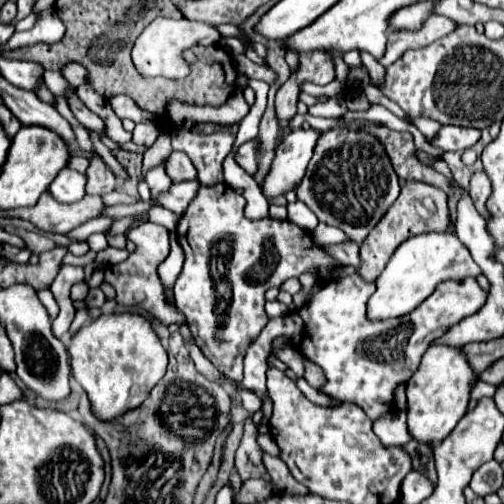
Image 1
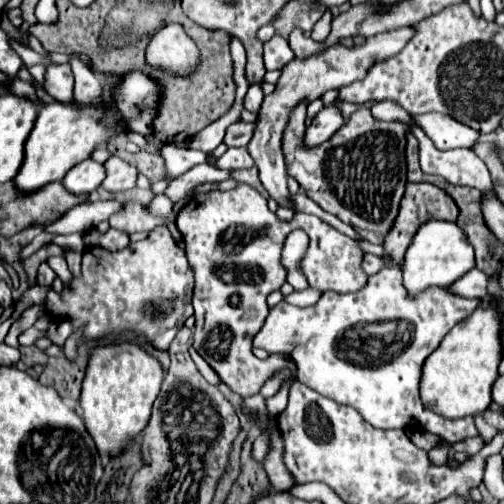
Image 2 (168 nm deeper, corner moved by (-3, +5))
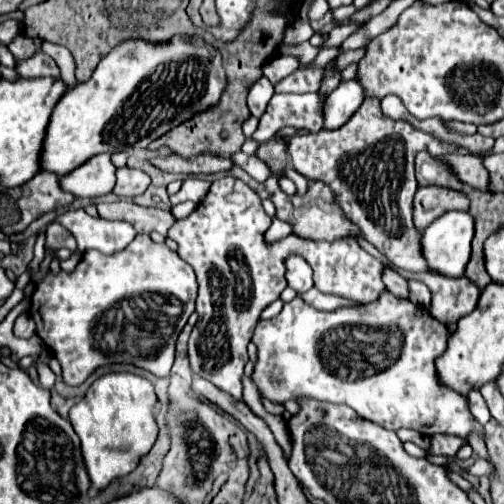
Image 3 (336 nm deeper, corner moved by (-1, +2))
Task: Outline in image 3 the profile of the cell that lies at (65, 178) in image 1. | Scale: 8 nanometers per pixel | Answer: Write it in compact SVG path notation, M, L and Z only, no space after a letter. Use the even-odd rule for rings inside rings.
M94 155L84 165L60 177L60 185L76 197L100 197L112 191L116 183L114 171L116 167L110 163L110 155Z

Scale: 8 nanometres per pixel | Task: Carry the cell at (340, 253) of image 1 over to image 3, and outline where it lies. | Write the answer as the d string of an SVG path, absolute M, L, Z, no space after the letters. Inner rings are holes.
M384 267L384 271L382 271L382 279L384 279L384 285L390 289L390 291L394 291L394 295L398 295L398 297L408 297L408 285L406 285L406 279L398 273L398 271L394 271L392 267Z

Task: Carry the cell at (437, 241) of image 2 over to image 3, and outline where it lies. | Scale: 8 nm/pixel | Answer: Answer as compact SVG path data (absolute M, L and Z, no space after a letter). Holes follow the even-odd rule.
M448 211L438 217L422 235L422 257L430 269L430 273L438 273L444 277L462 277L466 271L466 263L470 261L470 241L474 235L474 221L468 213Z

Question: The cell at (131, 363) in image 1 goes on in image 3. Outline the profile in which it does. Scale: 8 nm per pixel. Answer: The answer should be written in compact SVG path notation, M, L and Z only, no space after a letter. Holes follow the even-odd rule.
M108 373L104 377L100 377L98 381L94 381L88 389L88 393L84 395L84 399L74 405L70 409L70 423L74 427L74 431L78 433L78 437L82 439L82 455L86 459L86 467L90 471L90 481L92 481L92 489L104 489L114 477L118 475L126 475L130 473L142 455L146 455L150 451L150 447L156 441L156 421L152 417L152 405L156 403L156 393L154 393L154 385L134 373Z

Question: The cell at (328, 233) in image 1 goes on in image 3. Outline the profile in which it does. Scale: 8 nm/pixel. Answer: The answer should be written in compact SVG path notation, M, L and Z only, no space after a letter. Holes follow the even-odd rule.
M408 279L409 299L418 306L429 307L431 303L431 292L421 281Z

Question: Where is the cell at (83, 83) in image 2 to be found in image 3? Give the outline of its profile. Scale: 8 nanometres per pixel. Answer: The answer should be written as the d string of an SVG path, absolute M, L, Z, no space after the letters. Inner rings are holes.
M46 41L42 43L42 51L46 55L50 55L58 63L58 67L62 71L60 77L66 83L66 91L74 89L78 85L78 81L76 81L76 61L74 61L72 53L66 47L62 47L62 45L52 45L52 43L46 43Z

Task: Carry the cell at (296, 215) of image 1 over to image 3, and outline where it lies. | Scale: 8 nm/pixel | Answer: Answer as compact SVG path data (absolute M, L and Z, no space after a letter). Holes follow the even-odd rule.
M274 217L270 229L266 231L266 239L268 239L268 241L272 241L272 239L282 239L282 237L286 237L286 235L290 235L290 233L292 233L292 225Z

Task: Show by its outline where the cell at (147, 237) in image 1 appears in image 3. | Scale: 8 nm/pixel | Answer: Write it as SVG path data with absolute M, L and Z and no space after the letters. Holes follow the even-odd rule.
M142 233L124 251L110 257L98 251L86 251L74 273L48 273L36 283L28 315L36 321L38 337L60 361L62 381L68 385L76 387L84 383L94 369L110 363L132 363L156 377L168 377L174 363L174 345L178 335L166 333L170 331L170 325L178 325L178 333L182 331L188 317L194 313L196 289L198 285L192 267L180 259L176 251L168 249L166 243L154 243Z

